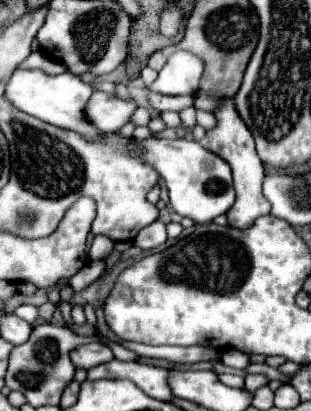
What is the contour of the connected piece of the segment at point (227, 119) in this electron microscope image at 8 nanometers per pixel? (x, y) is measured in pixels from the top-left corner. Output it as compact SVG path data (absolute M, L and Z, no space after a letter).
M226 97L214 111L216 115L216 127L206 131L204 139L200 141L206 149L218 153L230 167L232 167L232 175L234 175L234 189L236 189L236 203L232 205L232 209L228 209L226 217L228 223L236 229L246 229L250 227L258 217L268 215L270 207L268 207L268 199L264 199L262 193L262 181L264 181L264 167L262 161L254 149L254 139L252 133L248 131L248 127L244 127L244 121L240 119L240 115L236 115L236 105L232 103L232 97Z

